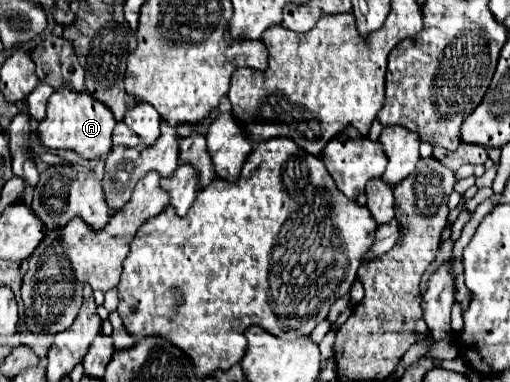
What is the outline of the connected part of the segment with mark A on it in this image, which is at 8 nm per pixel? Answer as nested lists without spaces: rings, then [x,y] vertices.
[[[60,87],[48,99],[48,115],[38,125],[38,135],[46,147],[52,149],[72,149],[78,151],[84,159],[106,157],[112,151],[112,131],[116,127],[114,115],[104,103],[90,97],[90,93],[70,91],[70,87]]]

